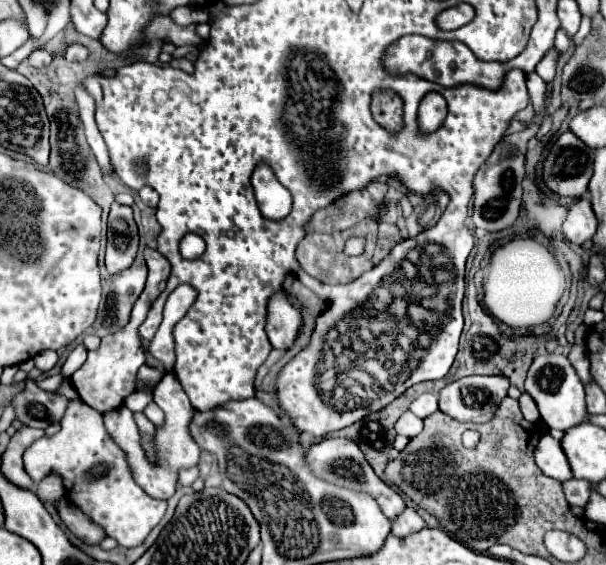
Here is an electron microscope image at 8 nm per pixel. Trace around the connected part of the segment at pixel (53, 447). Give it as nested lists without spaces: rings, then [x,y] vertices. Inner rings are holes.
[[[74,399],[62,417],[62,429],[52,437],[40,437],[24,451],[24,469],[34,483],[48,475],[62,477],[66,499],[100,525],[120,547],[138,547],[166,513],[166,501],[146,495],[134,481],[126,453],[98,423],[98,411],[82,399]]]

